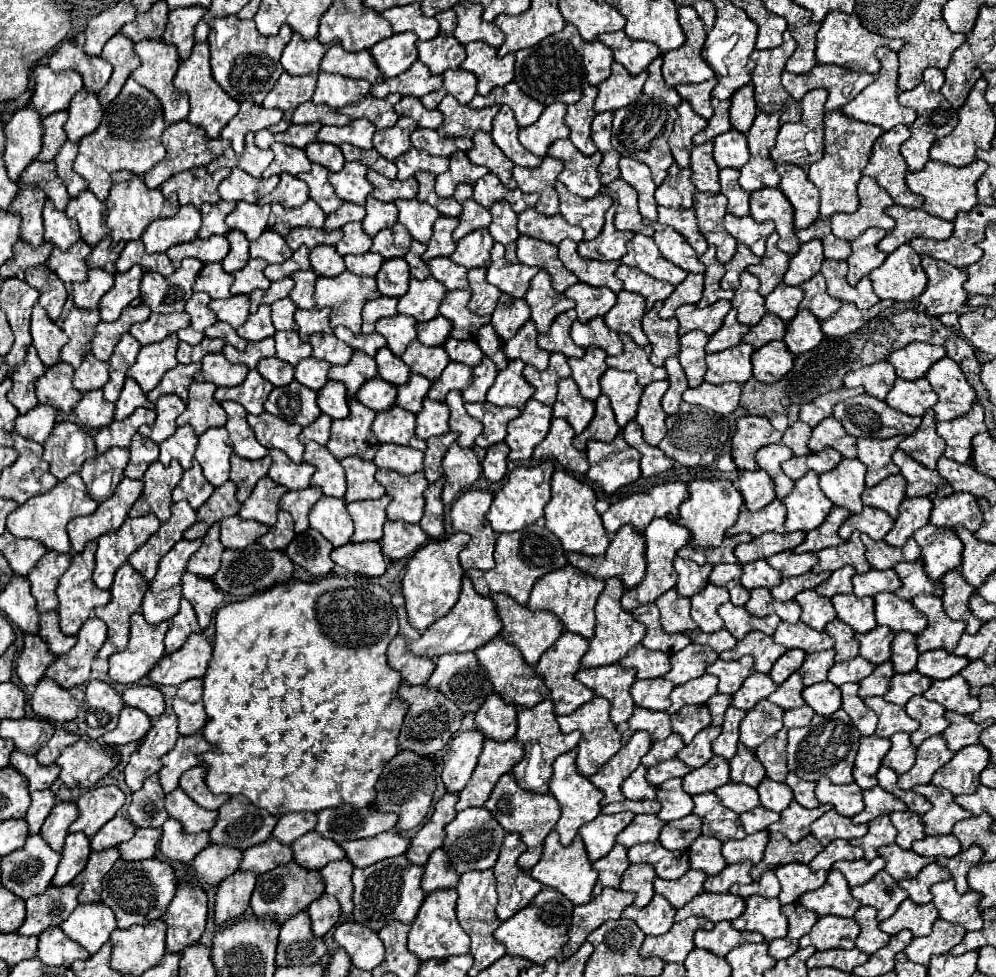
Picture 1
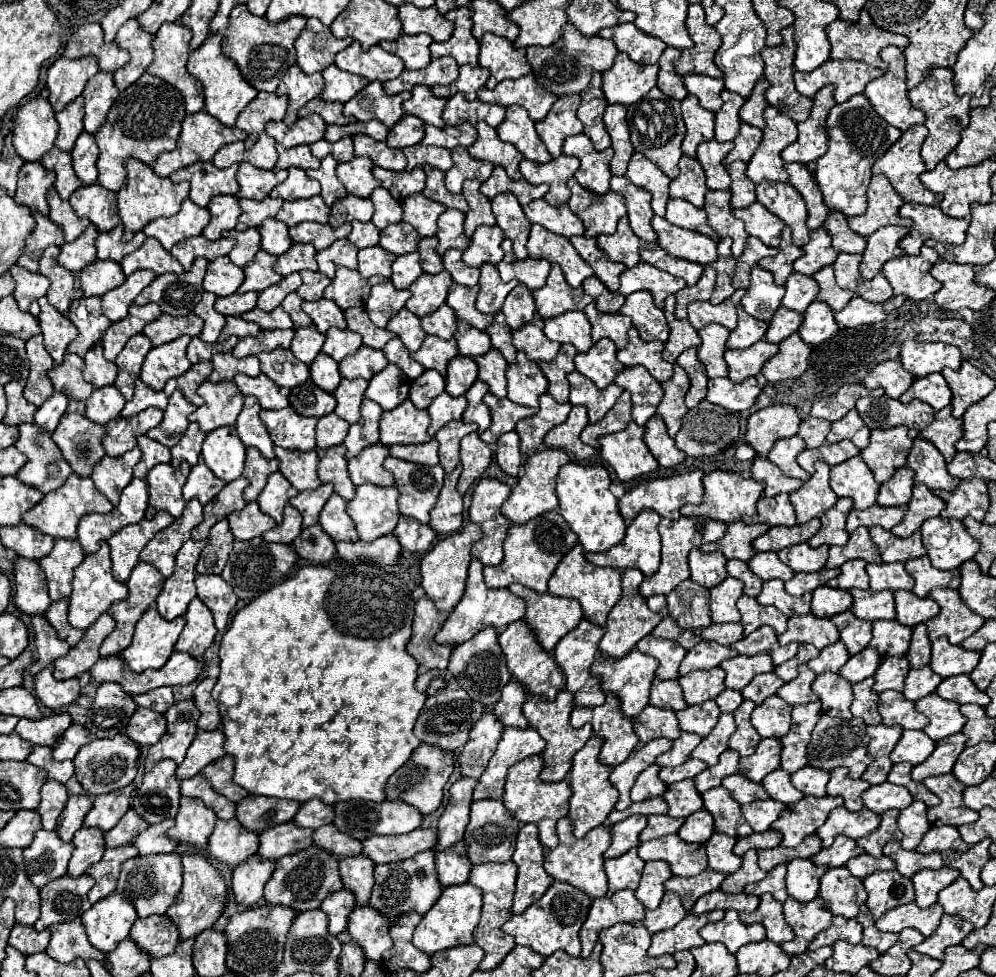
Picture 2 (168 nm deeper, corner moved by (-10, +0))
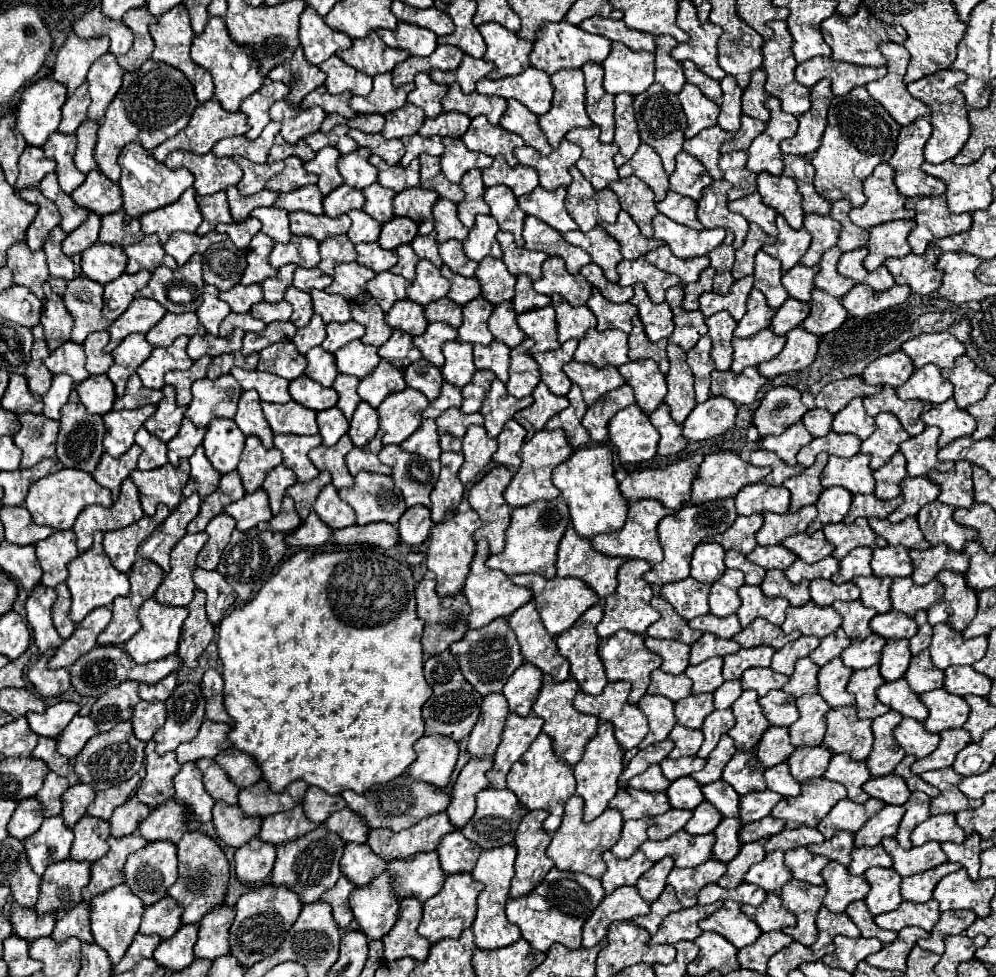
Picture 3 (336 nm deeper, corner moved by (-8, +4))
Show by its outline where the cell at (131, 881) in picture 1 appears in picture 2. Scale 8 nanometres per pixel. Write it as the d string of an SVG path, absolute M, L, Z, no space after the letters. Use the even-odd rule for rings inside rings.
M154 854L154 856L136 856L132 860L126 860L122 864L116 892L122 894L132 906L136 906L136 912L140 918L152 916L152 914L166 914L170 904L176 902L176 896L182 888L182 864L180 854Z

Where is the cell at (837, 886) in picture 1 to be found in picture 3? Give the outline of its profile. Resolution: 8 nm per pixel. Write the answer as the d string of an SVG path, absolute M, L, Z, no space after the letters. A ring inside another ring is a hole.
M828 862L822 870L822 876L828 886L824 906L830 912L844 912L850 902L862 900L870 890L864 876L852 876L846 866L838 862Z

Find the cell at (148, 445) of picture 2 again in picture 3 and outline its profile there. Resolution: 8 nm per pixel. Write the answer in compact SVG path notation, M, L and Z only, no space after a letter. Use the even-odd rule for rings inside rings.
M140 428L136 432L136 444L142 448L140 460L138 460L138 470L154 470L160 468L168 462L166 458L166 444L152 436L146 428Z

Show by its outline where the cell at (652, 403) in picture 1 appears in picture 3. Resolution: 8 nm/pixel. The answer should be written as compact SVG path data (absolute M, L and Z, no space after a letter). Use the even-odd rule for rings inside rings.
M668 344L668 358L670 358L670 372L666 374L668 380L668 394L664 402L670 406L670 416L682 424L686 416L696 406L694 396L694 380L692 372L686 364L686 352L680 350L676 344Z

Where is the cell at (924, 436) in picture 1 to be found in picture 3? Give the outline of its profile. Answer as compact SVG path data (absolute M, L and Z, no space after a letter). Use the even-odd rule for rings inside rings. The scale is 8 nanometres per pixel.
M952 398L938 406L932 406L928 412L922 414L922 420L928 426L938 426L942 430L940 440L938 440L940 448L976 430L976 420L972 418L972 414L968 414L966 410L960 410Z

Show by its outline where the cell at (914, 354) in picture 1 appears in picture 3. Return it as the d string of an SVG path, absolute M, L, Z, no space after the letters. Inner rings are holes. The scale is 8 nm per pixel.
M948 332L920 334L902 344L902 350L912 358L916 368L936 364L938 368L952 368L954 360L964 354L964 344Z

